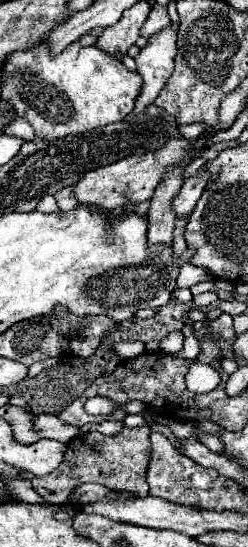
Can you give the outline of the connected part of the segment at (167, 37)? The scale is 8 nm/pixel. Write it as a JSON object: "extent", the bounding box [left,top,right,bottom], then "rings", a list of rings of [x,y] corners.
{"extent":[125,24,177,120],"rings":[[[173,24],[165,28],[165,32],[157,32],[157,36],[151,36],[147,46],[141,48],[135,62],[137,72],[143,76],[143,86],[135,110],[125,120],[133,120],[139,112],[145,112],[145,108],[153,104],[153,100],[165,86],[167,78],[173,74],[175,54],[177,54],[177,26]]]}

